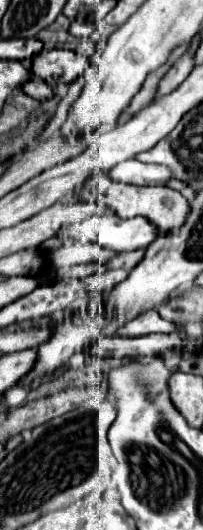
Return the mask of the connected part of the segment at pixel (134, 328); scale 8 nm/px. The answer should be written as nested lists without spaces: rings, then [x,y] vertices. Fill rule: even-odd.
[[[148,310],[132,321],[124,323],[118,331],[118,335],[124,337],[140,337],[140,335],[148,335],[150,333],[165,333],[174,331],[176,327],[170,321],[164,321],[162,317],[154,310]]]

